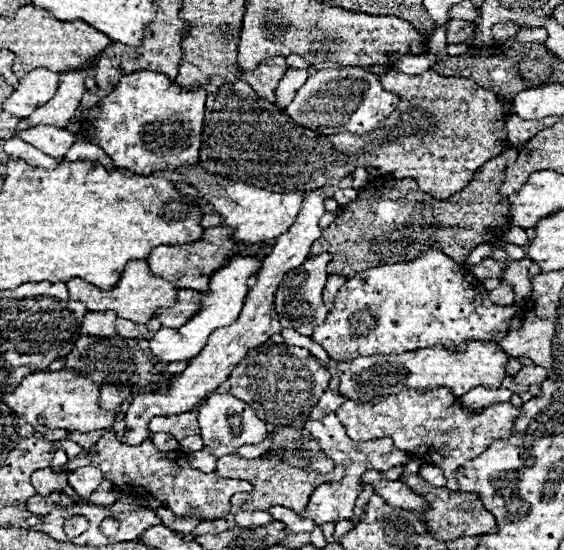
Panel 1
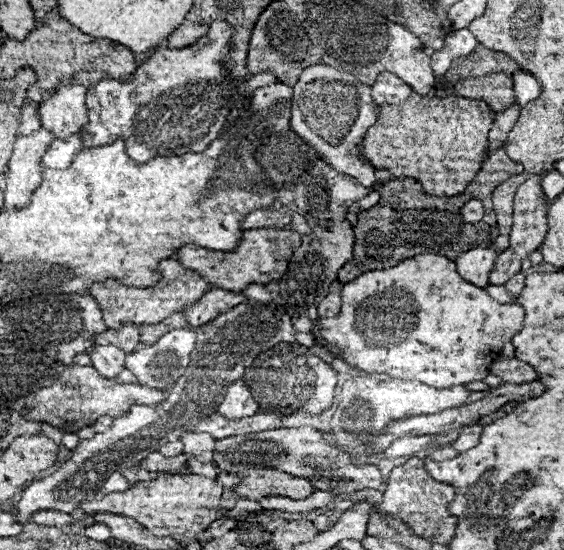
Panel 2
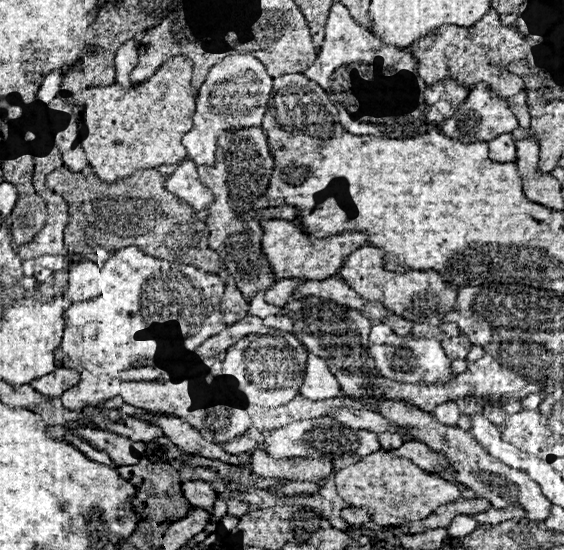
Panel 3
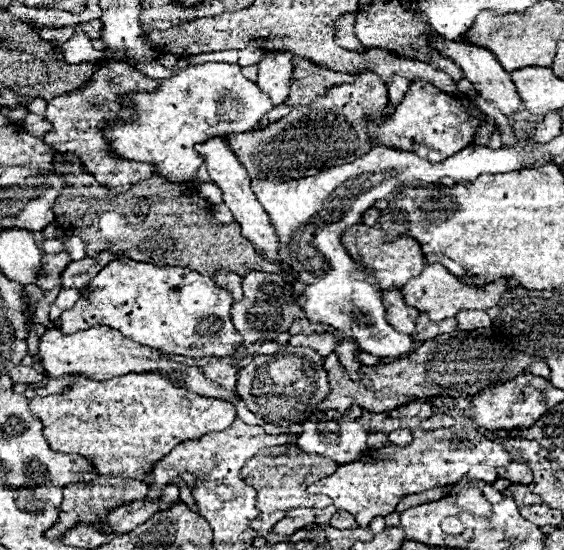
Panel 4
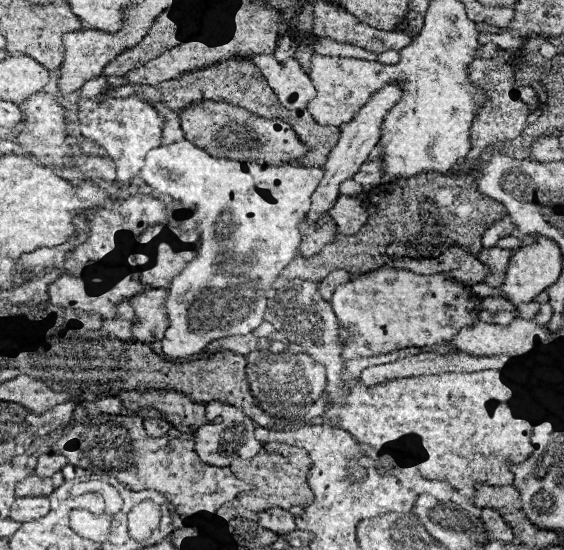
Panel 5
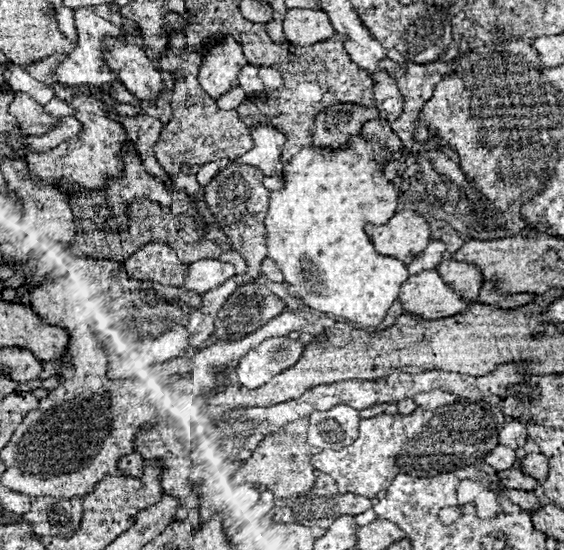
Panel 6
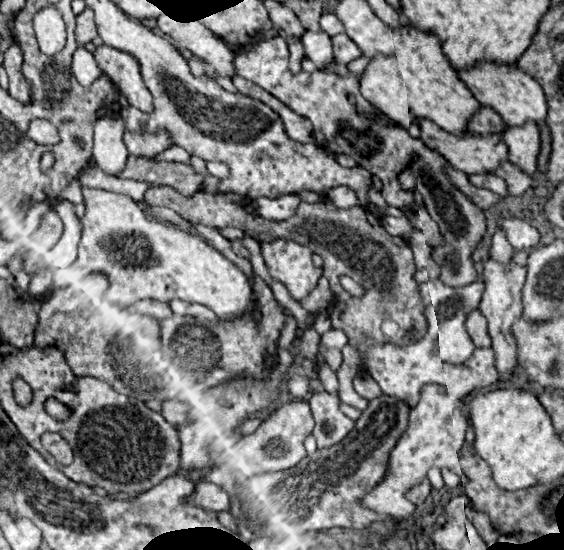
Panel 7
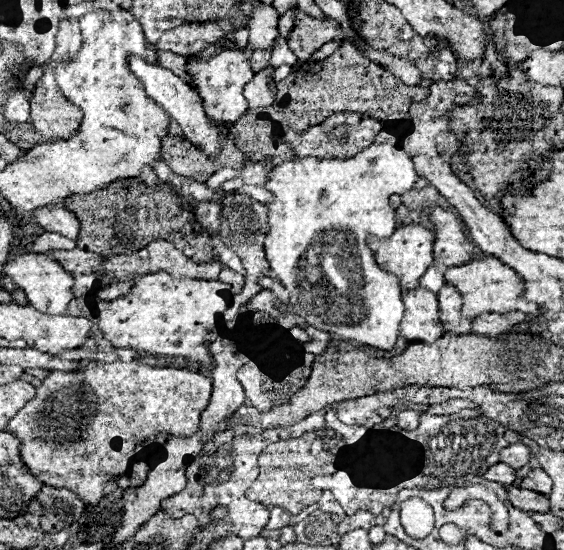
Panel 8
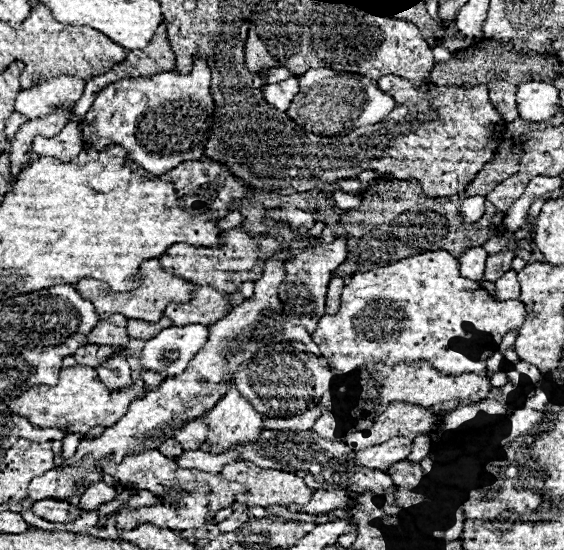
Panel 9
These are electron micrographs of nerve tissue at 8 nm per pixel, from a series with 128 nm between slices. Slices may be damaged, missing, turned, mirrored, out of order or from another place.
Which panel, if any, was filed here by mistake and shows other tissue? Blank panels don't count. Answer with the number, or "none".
7

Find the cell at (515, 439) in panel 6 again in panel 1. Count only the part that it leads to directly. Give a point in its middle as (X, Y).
(46, 481)

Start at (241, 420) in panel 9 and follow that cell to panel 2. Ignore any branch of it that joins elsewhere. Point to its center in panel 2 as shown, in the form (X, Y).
(238, 403)

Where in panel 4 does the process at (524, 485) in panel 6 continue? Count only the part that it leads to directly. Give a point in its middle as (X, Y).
(542, 516)

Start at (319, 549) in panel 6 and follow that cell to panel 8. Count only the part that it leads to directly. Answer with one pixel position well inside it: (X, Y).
(353, 548)

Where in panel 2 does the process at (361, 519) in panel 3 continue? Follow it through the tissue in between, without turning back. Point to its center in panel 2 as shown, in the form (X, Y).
(221, 526)

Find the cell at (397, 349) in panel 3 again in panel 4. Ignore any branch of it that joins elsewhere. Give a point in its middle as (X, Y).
(309, 215)

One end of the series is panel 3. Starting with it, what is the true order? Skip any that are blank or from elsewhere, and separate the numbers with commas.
3, 2, 9, 1, 4, 5, 8, 6

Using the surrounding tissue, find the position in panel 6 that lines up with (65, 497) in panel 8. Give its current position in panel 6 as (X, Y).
(69, 514)

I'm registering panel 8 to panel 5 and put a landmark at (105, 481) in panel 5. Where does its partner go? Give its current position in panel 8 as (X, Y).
(458, 481)

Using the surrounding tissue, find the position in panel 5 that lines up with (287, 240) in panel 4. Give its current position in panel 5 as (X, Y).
(276, 240)

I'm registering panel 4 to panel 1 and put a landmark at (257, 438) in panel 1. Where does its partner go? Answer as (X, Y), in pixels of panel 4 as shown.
(306, 438)

